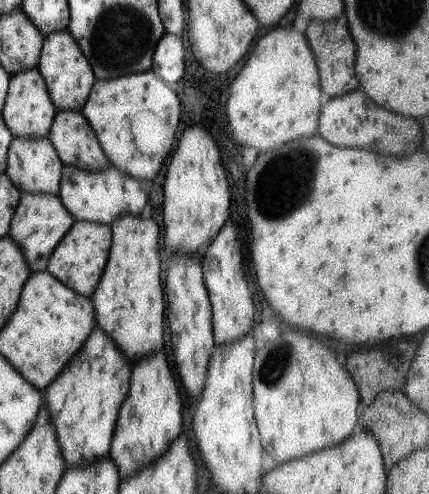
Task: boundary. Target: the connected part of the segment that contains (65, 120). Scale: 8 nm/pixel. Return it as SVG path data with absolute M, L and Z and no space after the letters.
M58 110L48 137L66 166L88 172L110 168L111 162L81 110Z

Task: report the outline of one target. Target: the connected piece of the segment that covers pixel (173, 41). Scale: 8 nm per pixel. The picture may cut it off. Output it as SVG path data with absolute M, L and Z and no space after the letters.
M166 33L156 45L152 70L164 82L178 82L186 72L186 48L182 38Z

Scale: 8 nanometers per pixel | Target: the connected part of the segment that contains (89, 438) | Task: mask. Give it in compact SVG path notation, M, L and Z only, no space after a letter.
M94 328L82 350L76 352L60 376L46 388L46 404L68 464L94 462L98 456L106 454L106 450L110 450L118 410L128 396L130 370L132 362L124 358L116 342L100 328Z

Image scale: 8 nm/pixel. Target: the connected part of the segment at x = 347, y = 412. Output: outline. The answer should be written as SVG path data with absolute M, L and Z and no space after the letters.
M284 330L256 352L252 378L262 446L278 462L323 450L353 434L361 401L358 386L350 372L338 364L334 350L316 336Z

